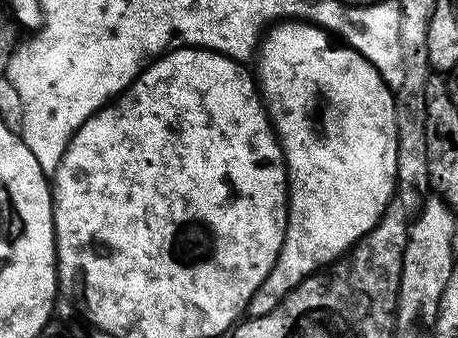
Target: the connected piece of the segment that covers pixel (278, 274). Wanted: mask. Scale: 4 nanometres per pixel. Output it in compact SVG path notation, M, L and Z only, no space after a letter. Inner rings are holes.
M282 20L277 24L271 25L265 31L264 37L261 39L260 45L256 50L256 59L258 58L256 85L262 95L262 100L266 112L270 116L274 132L278 135L278 142L282 145L282 156L286 163L288 175L288 205L284 210L282 247L278 250L274 266L268 272L268 276L256 288L256 292L250 298L248 314L252 318L259 318L268 312L272 312L272 308L276 308L276 304L280 304L284 300L284 296L288 296L288 292L292 288L296 288L309 274L317 274L319 270L342 257L351 246L357 244L378 223L378 217L382 215L387 206L391 205L393 198L390 197L395 197L396 194L396 183L398 180L396 140L398 137L396 136L396 108L394 107L395 91L382 79L378 69L366 58L365 53L361 49L355 48L353 50L350 46L337 46L330 39L333 37L321 25L315 24L310 20L302 21Z

